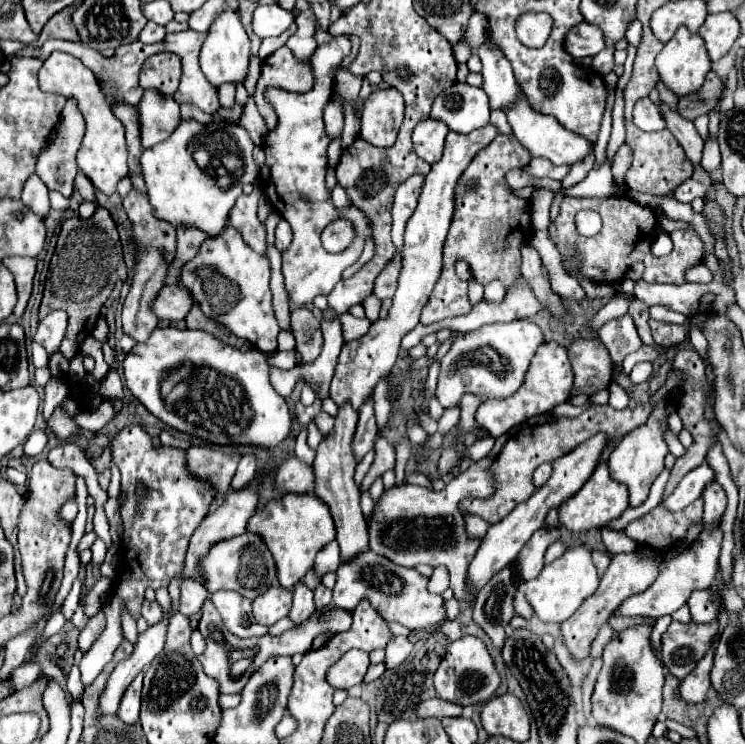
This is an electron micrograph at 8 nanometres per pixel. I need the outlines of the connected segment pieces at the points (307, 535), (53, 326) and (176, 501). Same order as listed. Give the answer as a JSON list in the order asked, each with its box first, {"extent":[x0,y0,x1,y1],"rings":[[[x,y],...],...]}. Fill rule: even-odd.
[{"extent":[247,493,335,589],"rings":[[[287,493],[267,501],[253,513],[251,521],[247,523],[247,531],[257,533],[265,541],[277,565],[277,579],[287,589],[291,589],[313,567],[317,551],[335,539],[335,525],[327,503],[313,493]]]},{"extent":[33,311,67,355],"rings":[[[53,311],[51,315],[47,315],[45,319],[39,321],[39,329],[37,329],[33,341],[43,345],[47,349],[47,353],[51,355],[53,351],[59,349],[63,335],[65,335],[65,327],[67,327],[67,315],[63,311]]]},{"extent":[79,425,215,685],"rings":[[[127,425],[115,433],[111,441],[113,463],[121,471],[121,491],[125,495],[121,505],[123,535],[121,535],[121,571],[109,591],[109,601],[103,607],[107,621],[105,631],[95,641],[95,645],[83,655],[79,669],[83,685],[93,683],[93,679],[111,661],[115,649],[123,641],[123,611],[133,619],[141,617],[141,605],[145,601],[147,589],[161,589],[171,583],[171,579],[181,579],[179,613],[191,615],[203,607],[209,591],[201,583],[183,575],[187,545],[195,529],[209,515],[211,503],[215,501],[215,487],[205,479],[197,477],[187,469],[187,453],[181,447],[155,447],[153,439],[141,425]],[[137,487],[145,487],[145,495],[137,495]]]}]

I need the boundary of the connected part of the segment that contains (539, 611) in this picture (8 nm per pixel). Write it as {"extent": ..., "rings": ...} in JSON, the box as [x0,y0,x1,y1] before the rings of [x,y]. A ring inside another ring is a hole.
{"extent":[527,545,599,623],"rings":[[[587,545],[567,549],[559,559],[545,565],[539,577],[527,581],[527,601],[533,605],[535,615],[541,621],[561,623],[569,619],[577,611],[577,607],[597,589],[599,575],[597,575],[597,567],[593,563],[591,553],[593,549]]]}

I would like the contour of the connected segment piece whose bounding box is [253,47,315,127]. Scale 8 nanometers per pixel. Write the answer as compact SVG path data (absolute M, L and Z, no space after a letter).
M281 47L277 49L273 55L269 55L263 61L263 69L261 69L261 77L257 81L253 99L255 105L259 109L259 113L263 115L267 127L275 127L277 117L273 113L273 109L269 107L269 103L263 97L263 91L267 85L277 85L289 91L297 91L297 93L307 93L313 89L315 85L315 77L313 77L313 69L311 69L311 59L307 61L299 61L291 49Z

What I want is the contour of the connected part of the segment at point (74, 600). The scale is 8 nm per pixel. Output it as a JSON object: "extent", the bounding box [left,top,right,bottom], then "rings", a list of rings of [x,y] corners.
{"extent":[61,579,81,621],"rings":[[[77,579],[77,581],[73,583],[71,593],[67,595],[67,599],[65,599],[63,607],[61,607],[61,613],[65,615],[67,621],[71,621],[71,617],[75,615],[75,611],[77,611],[77,607],[79,607],[79,595],[81,595],[81,581]]]}

